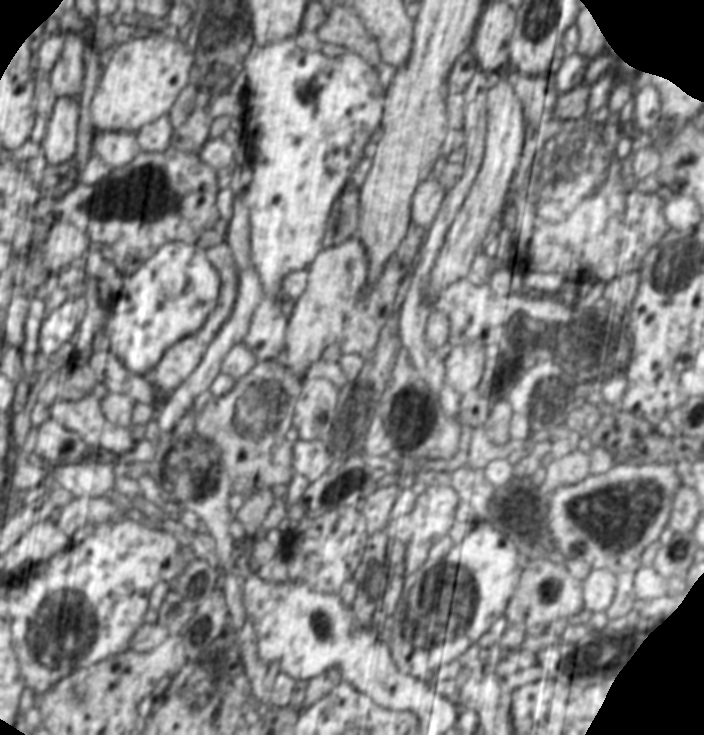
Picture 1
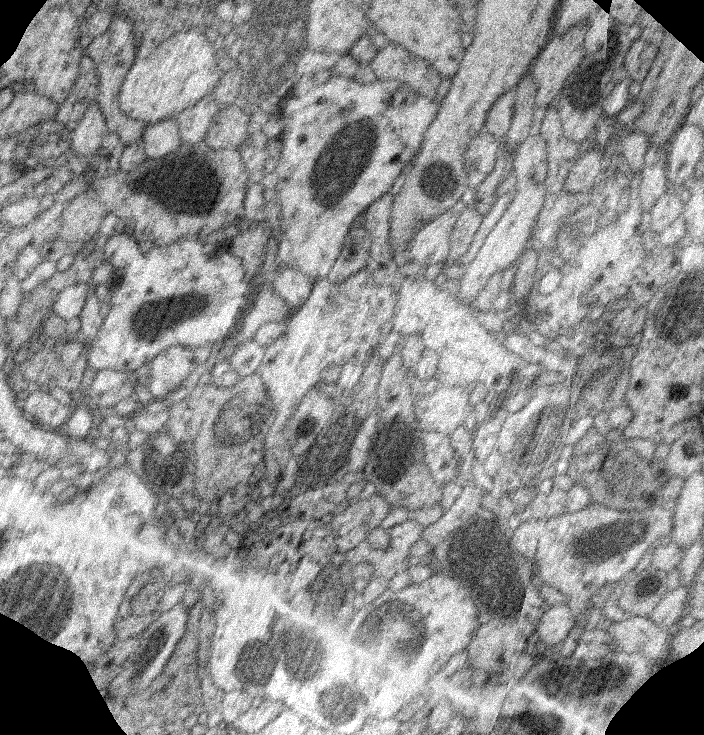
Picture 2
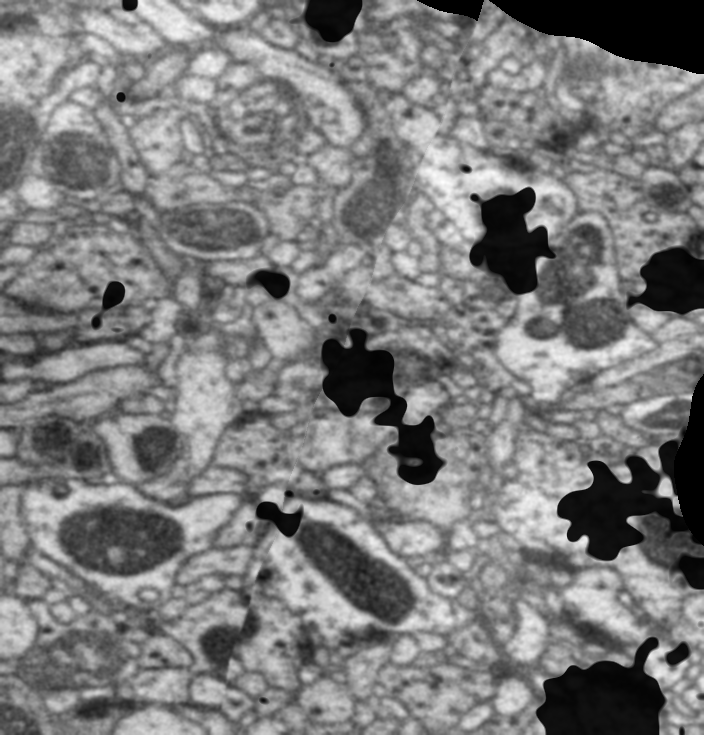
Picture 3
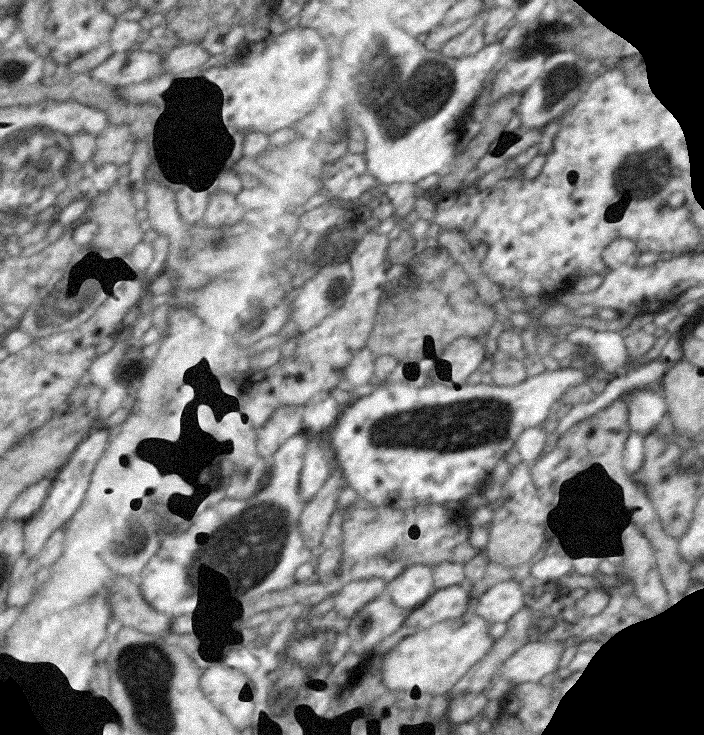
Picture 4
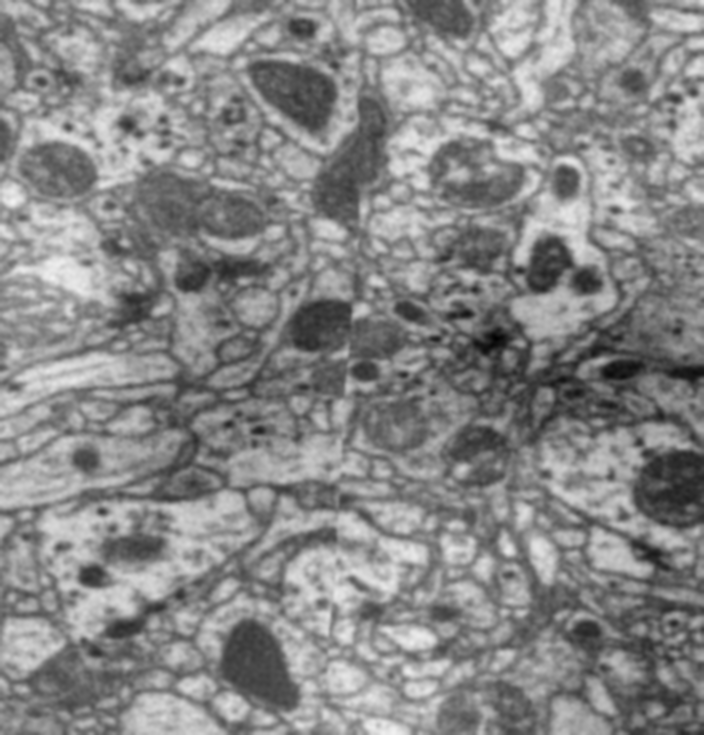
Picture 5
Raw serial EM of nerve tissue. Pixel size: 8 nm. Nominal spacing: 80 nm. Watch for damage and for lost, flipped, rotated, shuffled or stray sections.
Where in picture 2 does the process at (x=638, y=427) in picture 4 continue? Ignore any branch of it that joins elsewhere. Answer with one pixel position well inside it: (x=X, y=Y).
(x=5, y=410)

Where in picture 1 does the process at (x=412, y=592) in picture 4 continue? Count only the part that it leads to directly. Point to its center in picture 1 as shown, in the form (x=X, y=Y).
(x=117, y=149)

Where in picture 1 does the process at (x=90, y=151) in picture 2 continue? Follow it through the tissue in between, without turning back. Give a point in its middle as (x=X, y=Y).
(x=58, y=145)

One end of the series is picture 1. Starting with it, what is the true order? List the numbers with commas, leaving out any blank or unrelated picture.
1, 5, 2, 3, 4

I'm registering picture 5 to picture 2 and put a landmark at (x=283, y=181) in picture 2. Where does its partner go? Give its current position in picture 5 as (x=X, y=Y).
(x=185, y=581)

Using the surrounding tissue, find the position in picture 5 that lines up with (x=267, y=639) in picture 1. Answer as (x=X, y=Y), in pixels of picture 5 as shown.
(x=587, y=306)

